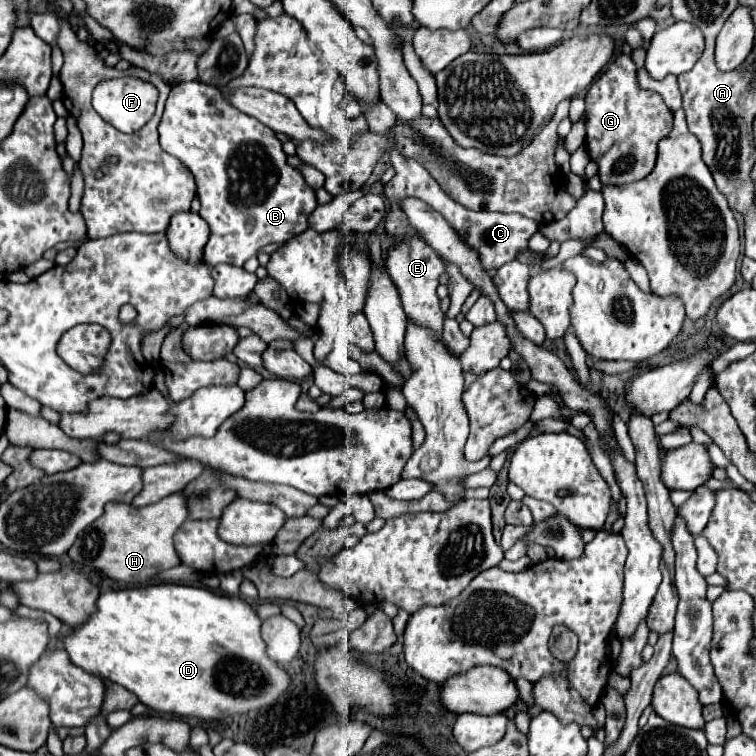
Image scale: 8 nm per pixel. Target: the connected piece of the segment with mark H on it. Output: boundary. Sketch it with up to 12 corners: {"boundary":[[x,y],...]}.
{"boundary":[[179,493],[139,509],[107,503],[67,555],[113,581],[181,563]]}

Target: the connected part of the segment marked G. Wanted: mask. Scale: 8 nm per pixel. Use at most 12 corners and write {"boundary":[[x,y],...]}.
{"boundary":[[617,55],[585,95],[603,185],[649,175],[673,129]]}

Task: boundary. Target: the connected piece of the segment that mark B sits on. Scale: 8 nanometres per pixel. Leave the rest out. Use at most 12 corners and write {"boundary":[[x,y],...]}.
{"boundary":[[199,81],[159,143],[197,181],[207,265],[307,229],[315,191],[275,131]]}

